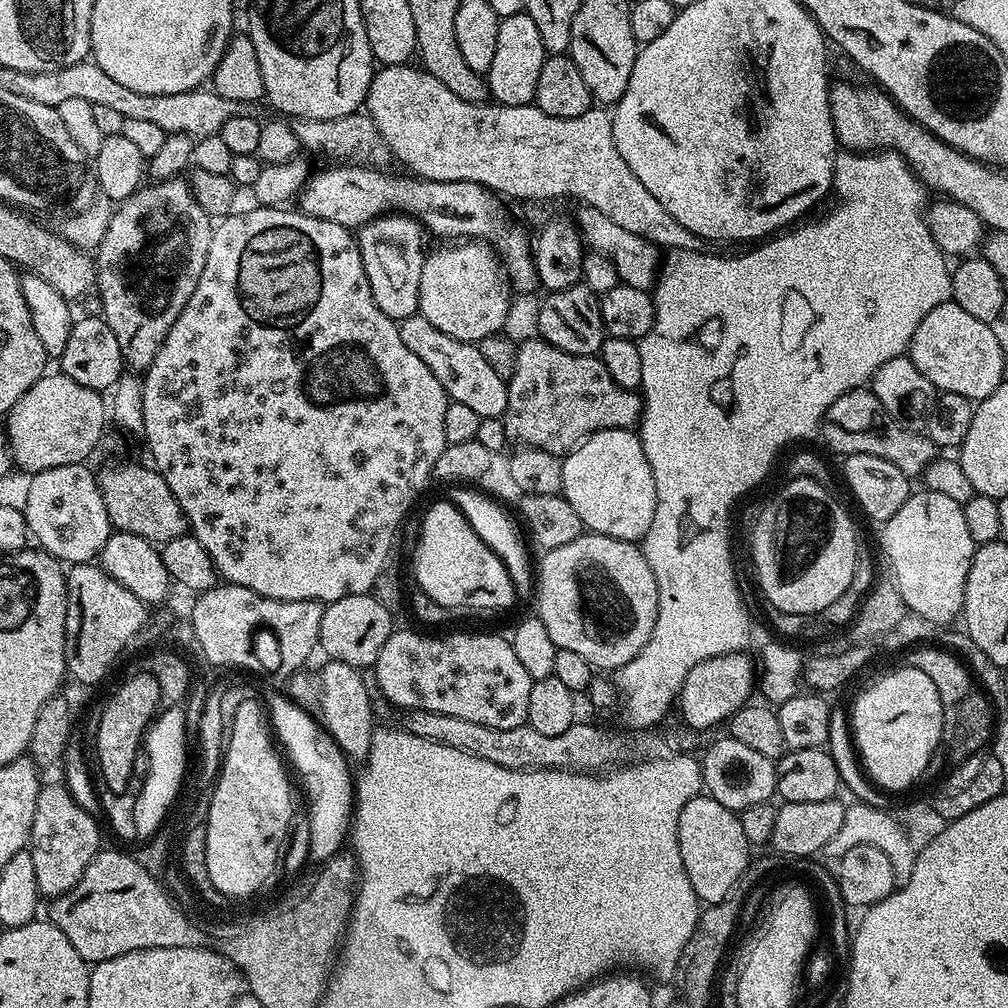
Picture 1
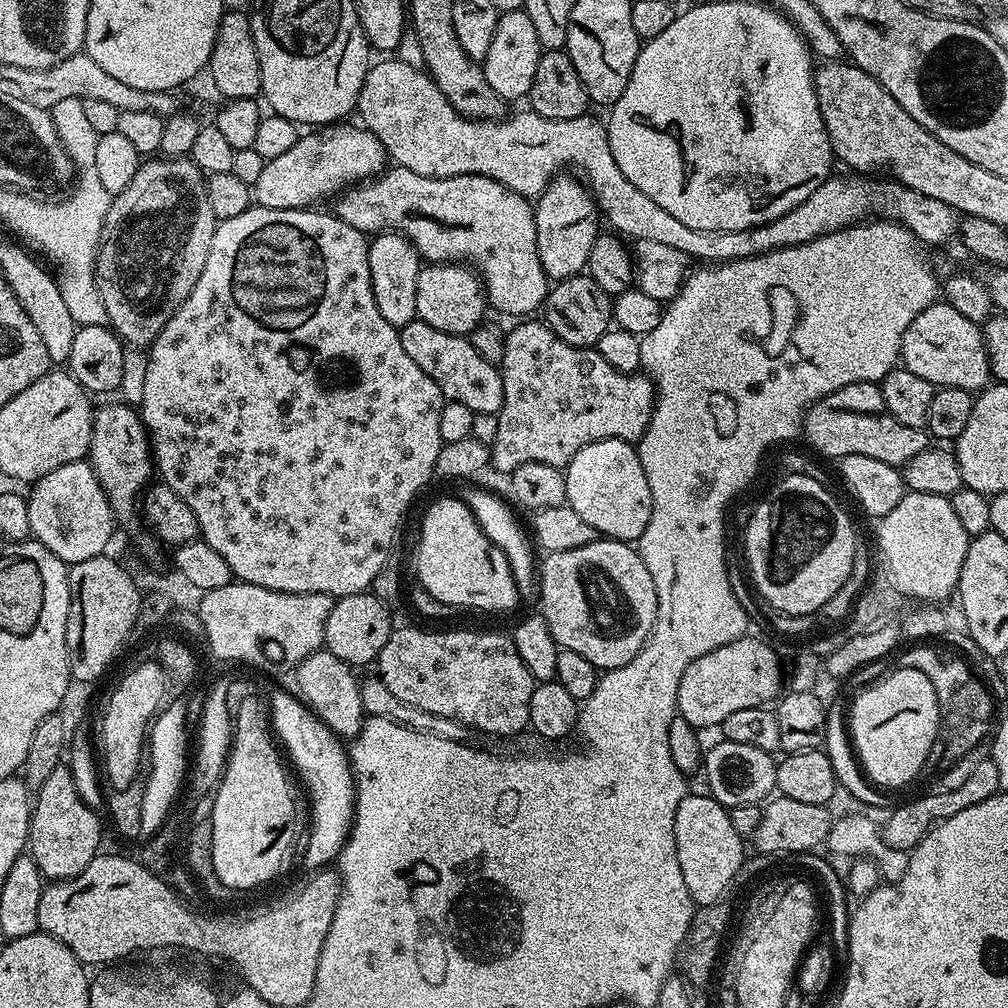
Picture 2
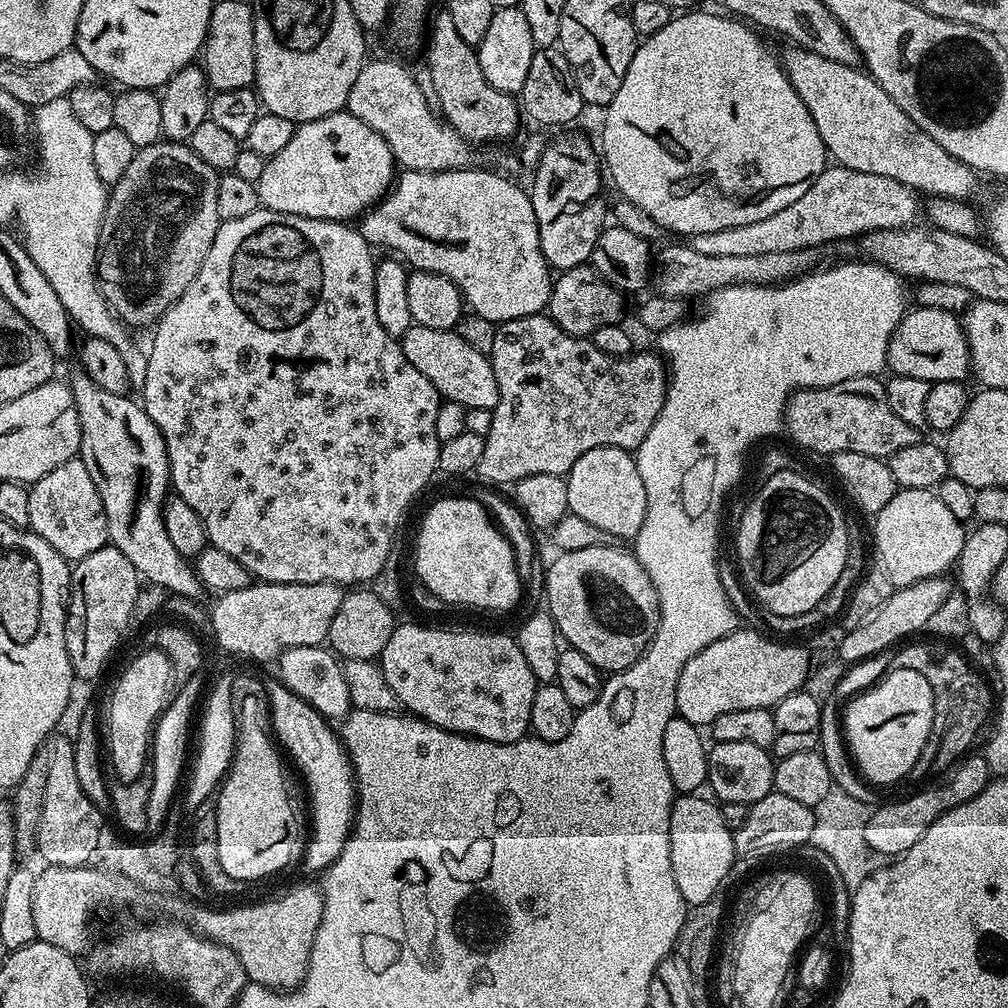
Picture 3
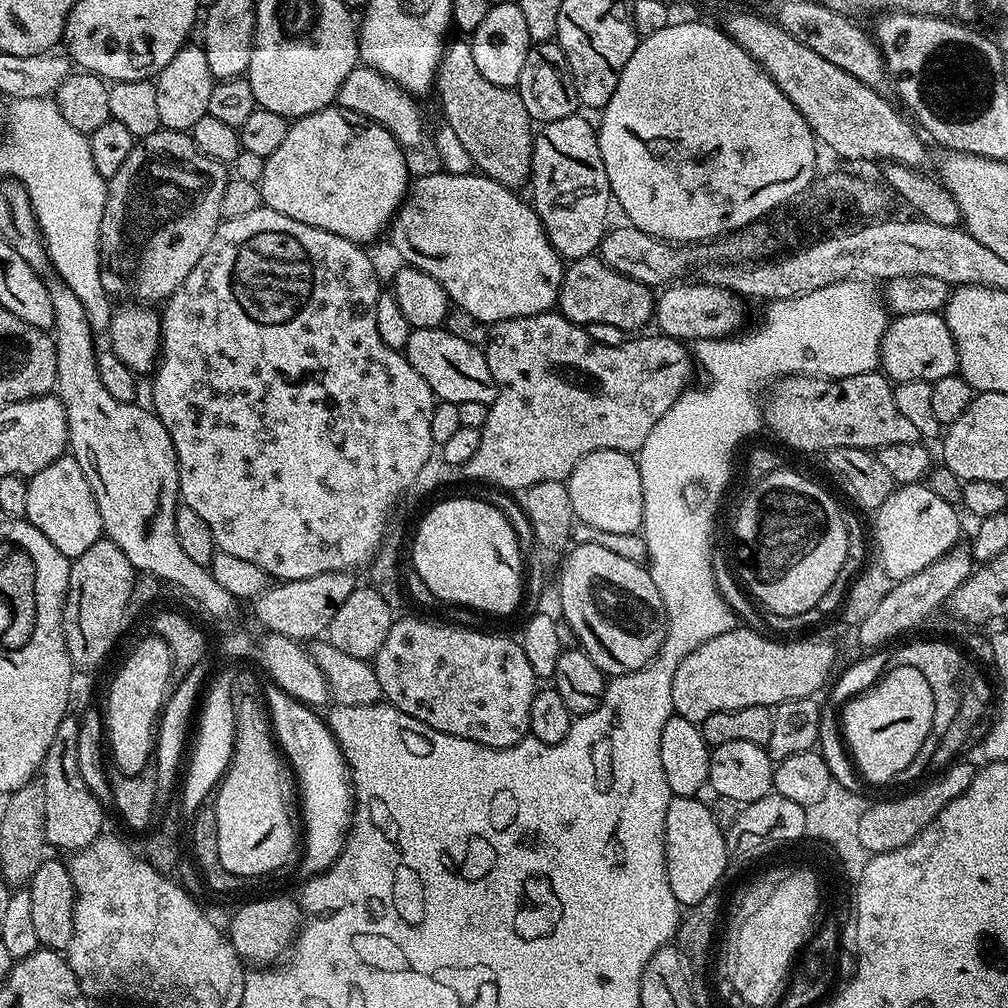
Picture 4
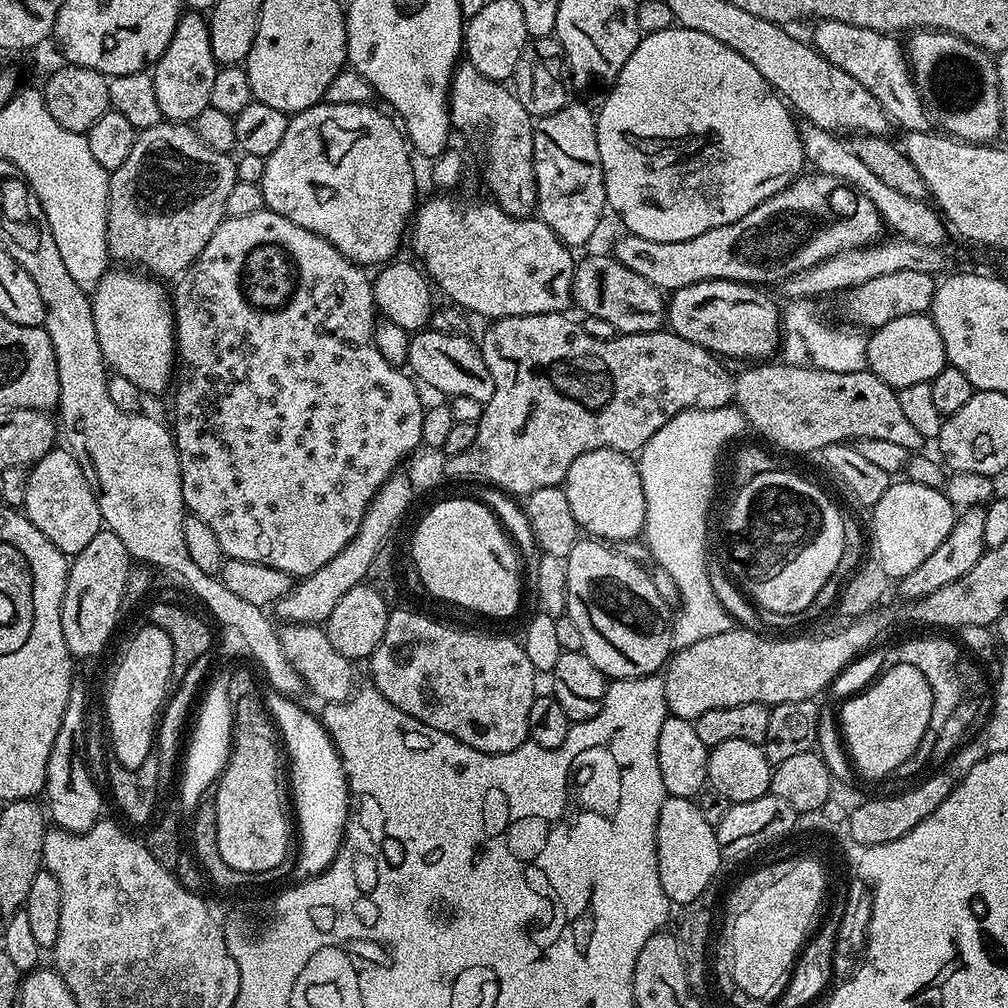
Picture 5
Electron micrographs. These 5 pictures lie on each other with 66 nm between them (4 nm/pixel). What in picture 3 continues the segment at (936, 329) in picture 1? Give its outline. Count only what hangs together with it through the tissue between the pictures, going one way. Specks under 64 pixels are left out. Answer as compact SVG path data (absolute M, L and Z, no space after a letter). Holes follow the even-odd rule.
M919 306L905 311L900 325L890 338L888 347L887 367L892 368L891 371L895 375L922 378L929 382L938 380L964 382L969 379L971 366L972 355L968 349L968 339L961 317L957 313Z

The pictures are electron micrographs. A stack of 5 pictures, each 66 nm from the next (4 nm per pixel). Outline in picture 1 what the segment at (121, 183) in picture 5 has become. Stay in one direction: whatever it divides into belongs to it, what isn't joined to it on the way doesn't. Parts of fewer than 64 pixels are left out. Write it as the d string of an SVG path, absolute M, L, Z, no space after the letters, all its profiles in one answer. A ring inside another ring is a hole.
M184 178L157 180L142 186L113 211L106 234L94 252L96 288L102 318L110 330L114 330L114 338L118 338L118 346L122 346L124 363L133 373L148 371L154 358L158 358L158 350L162 350L162 342L166 342L170 326L178 322L178 314L182 314L186 302L190 302L206 266L213 227L213 217L198 206L198 198L194 198Z

